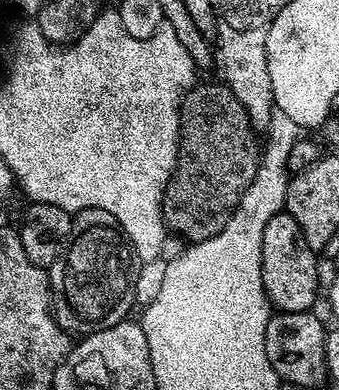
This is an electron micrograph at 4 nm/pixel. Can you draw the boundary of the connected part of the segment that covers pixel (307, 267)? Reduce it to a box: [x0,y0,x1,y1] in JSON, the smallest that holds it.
[261,212,317,312]

